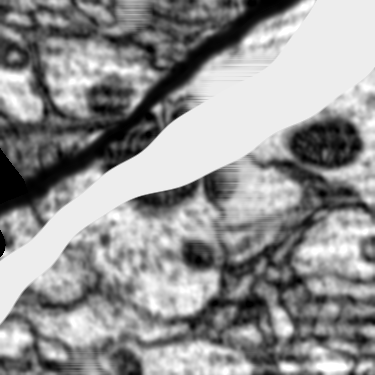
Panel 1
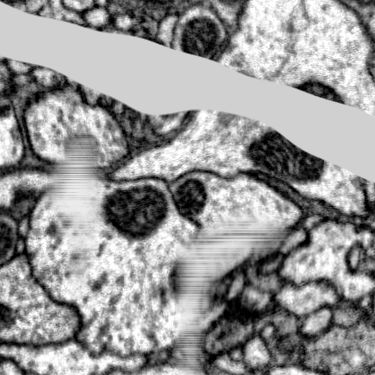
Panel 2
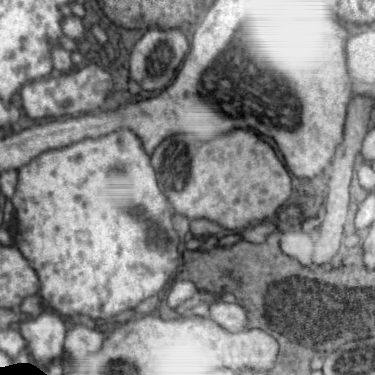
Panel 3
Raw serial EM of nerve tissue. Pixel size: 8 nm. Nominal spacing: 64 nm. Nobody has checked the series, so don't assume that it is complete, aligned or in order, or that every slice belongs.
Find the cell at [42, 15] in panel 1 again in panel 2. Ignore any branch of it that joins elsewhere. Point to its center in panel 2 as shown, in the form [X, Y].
[51, 78]

